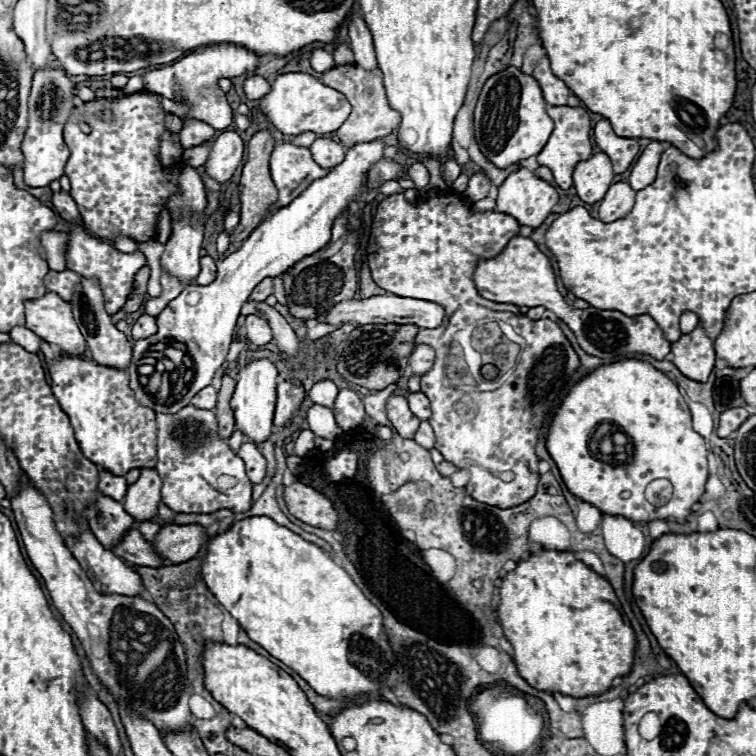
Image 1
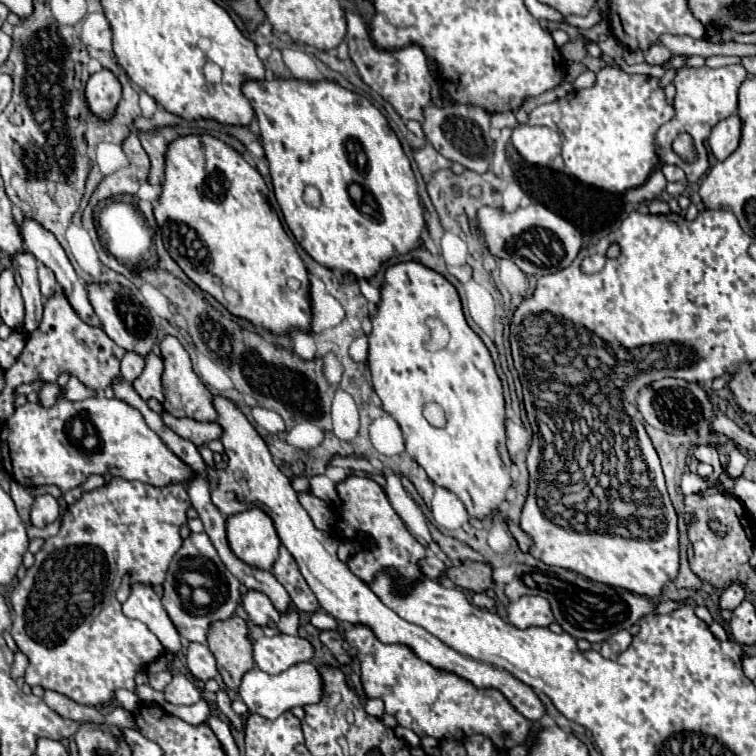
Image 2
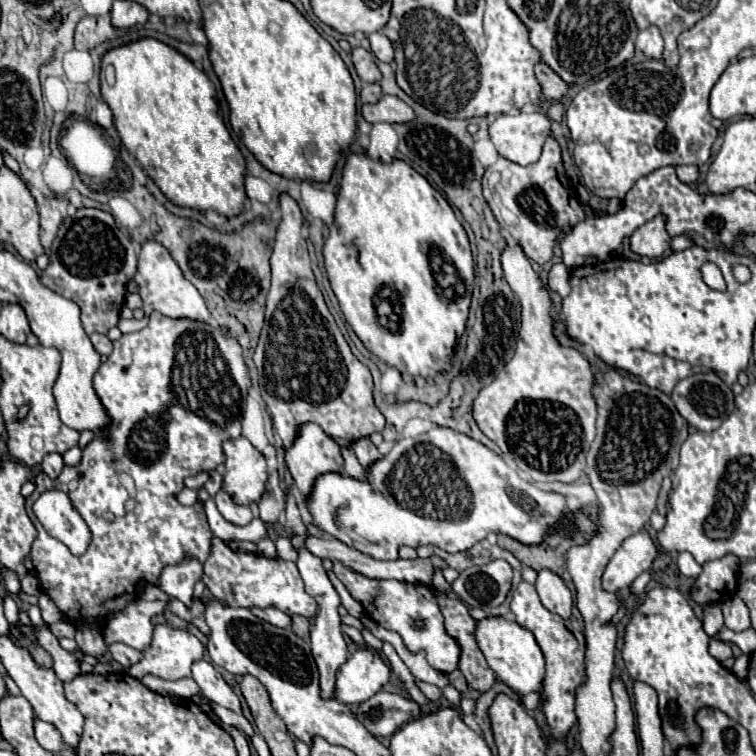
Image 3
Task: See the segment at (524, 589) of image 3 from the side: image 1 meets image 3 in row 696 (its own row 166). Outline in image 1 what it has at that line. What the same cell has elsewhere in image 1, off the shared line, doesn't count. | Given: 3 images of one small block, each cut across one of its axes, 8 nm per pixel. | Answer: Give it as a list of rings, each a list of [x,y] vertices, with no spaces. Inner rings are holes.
[[[548,106],[548,116],[554,120],[556,128],[554,128],[550,140],[546,142],[546,146],[542,148],[542,152],[536,158],[538,158],[540,166],[546,166],[546,168],[552,170],[556,184],[566,190],[566,188],[572,186],[572,172],[574,172],[576,164],[592,156],[590,116],[580,106],[576,106],[576,108],[570,108],[570,106]]]

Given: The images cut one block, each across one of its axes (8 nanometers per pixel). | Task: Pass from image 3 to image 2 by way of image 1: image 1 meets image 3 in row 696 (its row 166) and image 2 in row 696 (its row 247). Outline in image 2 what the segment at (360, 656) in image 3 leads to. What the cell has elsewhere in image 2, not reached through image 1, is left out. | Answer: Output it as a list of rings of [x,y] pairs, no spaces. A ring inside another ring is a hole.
[[[300,662],[294,664],[292,668],[272,676],[262,672],[260,668],[252,668],[250,672],[244,674],[240,690],[240,698],[248,706],[250,712],[256,712],[264,718],[278,718],[282,712],[294,708],[294,706],[308,706],[308,704],[318,704],[324,698],[324,680],[320,676],[320,668],[314,662]]]

